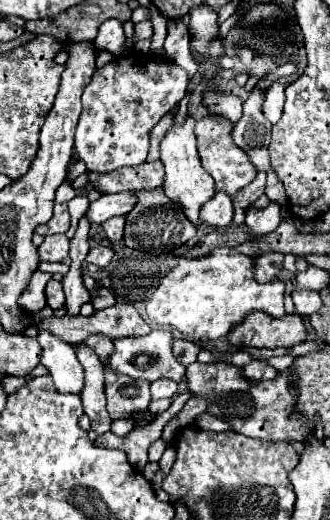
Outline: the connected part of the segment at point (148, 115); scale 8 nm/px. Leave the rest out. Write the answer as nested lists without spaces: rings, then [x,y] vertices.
[[[129,52],[127,56],[119,56],[103,68],[97,68],[91,82],[83,90],[83,112],[75,132],[75,150],[87,164],[87,170],[113,172],[121,166],[143,164],[149,150],[149,132],[185,96],[187,84],[189,74],[175,62],[155,60],[137,52]]]

